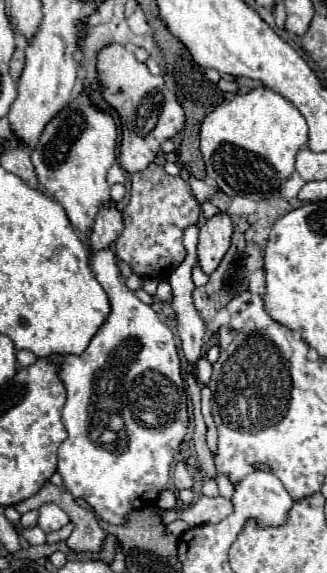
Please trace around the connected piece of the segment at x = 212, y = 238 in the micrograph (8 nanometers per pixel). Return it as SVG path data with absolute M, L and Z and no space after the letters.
M216 213L214 217L206 219L206 223L200 227L198 259L206 275L210 275L222 261L224 253L230 247L230 237L232 237L232 219L228 213Z

